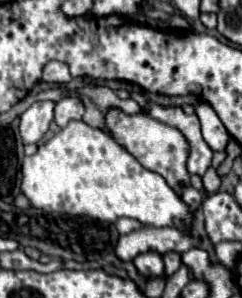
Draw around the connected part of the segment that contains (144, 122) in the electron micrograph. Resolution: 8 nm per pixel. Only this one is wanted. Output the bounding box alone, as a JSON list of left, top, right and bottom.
[104,107,190,195]

